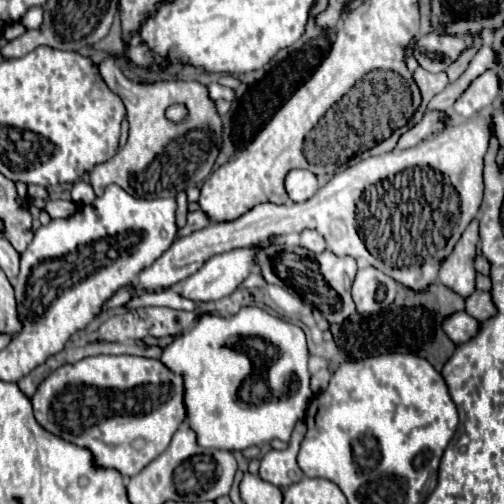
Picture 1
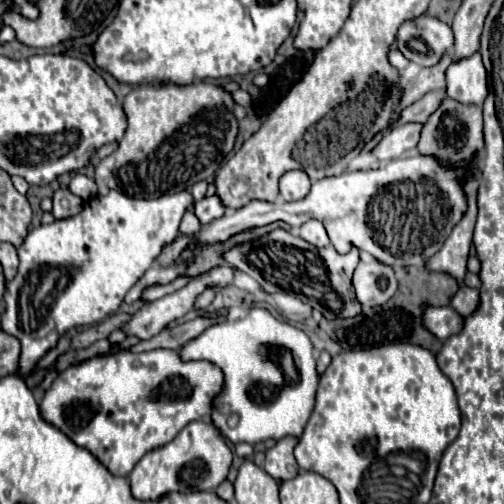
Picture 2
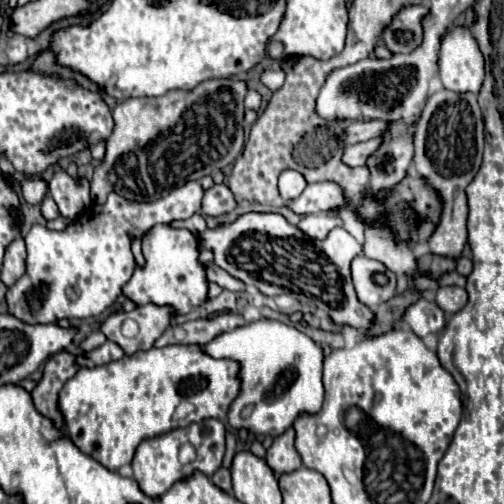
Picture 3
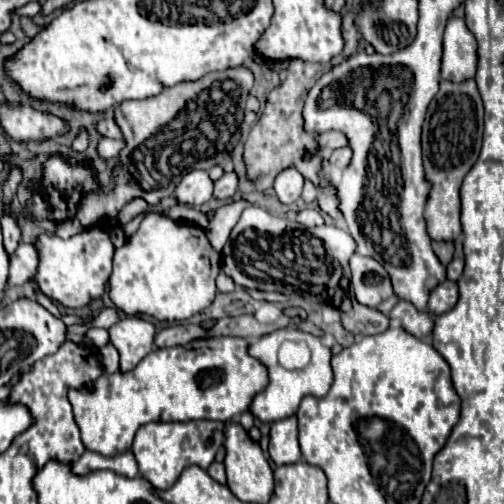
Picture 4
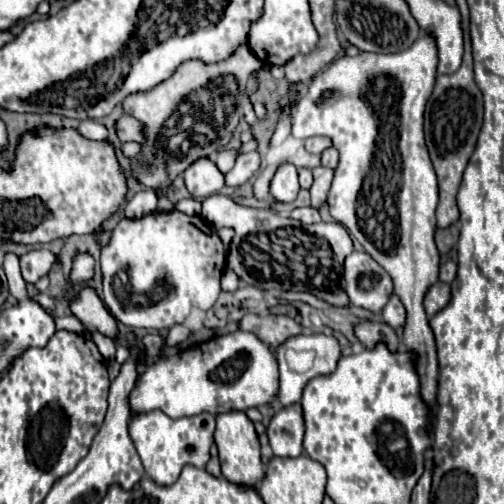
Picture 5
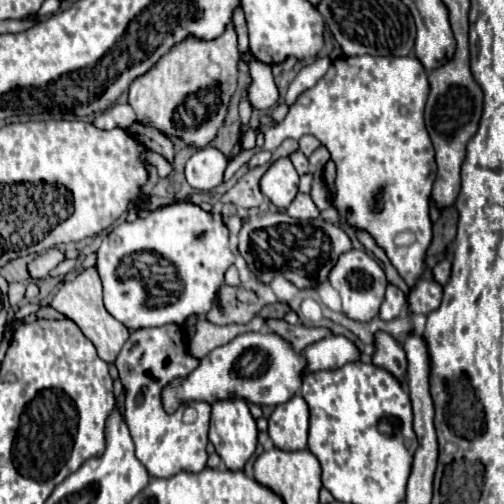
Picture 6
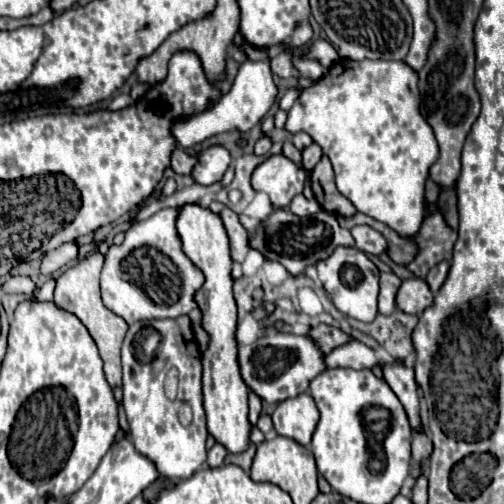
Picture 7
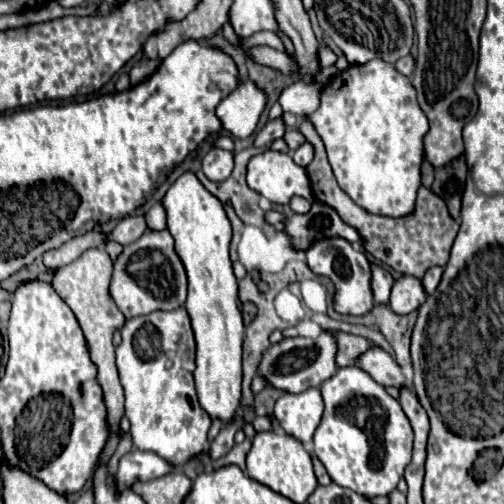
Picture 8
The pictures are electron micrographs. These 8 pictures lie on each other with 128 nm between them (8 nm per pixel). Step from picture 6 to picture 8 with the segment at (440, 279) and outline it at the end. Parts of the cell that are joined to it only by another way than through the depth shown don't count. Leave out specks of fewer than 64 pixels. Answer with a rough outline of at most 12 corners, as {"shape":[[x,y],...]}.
{"shape":[[434,266],[424,274],[422,286],[432,294],[440,282],[442,268]]}

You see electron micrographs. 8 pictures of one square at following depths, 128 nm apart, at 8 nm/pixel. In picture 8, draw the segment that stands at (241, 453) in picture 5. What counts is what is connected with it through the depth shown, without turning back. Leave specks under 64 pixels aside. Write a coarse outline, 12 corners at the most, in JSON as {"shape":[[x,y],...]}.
{"shape":[[194,172],[162,198],[188,274],[196,392],[240,406],[244,324],[230,220]]}

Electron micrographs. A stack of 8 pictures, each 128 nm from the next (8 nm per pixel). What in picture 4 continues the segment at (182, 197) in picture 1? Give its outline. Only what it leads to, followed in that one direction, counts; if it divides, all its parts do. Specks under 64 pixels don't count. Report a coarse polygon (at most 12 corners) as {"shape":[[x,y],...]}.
{"shape":[[186,204],[170,208],[168,216],[176,222],[208,226],[206,214]]}

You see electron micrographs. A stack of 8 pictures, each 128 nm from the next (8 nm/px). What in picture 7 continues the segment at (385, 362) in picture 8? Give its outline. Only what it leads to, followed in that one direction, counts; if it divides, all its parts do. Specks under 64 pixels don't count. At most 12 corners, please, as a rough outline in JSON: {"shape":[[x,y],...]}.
{"shape":[[358,340],[332,350],[328,368],[382,366],[372,348]]}

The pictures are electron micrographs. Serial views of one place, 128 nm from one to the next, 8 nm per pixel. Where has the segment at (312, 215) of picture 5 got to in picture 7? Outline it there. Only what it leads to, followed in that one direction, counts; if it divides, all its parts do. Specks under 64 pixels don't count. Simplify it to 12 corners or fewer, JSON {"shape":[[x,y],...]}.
{"shape":[[298,194],[290,202],[296,216],[312,216],[320,210],[314,198]]}

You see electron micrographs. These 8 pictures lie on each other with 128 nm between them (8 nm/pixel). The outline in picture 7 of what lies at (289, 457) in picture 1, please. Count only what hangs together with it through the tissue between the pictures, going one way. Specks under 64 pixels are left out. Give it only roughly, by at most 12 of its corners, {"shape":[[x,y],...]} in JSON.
{"shape":[[308,392],[272,414],[280,436],[308,446],[320,410]]}

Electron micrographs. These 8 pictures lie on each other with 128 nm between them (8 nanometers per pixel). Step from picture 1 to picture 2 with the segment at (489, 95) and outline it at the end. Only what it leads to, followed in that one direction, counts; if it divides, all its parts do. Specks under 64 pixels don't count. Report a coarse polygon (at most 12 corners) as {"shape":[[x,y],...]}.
{"shape":[[478,52],[446,68],[446,94],[482,106],[488,80]]}

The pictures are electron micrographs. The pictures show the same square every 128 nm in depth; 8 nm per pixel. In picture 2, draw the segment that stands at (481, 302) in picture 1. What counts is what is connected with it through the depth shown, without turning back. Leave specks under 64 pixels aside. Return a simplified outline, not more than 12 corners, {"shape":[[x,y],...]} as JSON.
{"shape":[[460,286],[450,306],[468,316],[476,310],[478,290]]}

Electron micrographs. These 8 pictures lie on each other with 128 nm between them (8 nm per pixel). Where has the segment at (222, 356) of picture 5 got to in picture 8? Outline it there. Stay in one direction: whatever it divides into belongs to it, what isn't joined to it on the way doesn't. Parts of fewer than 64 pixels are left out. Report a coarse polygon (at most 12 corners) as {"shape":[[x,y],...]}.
{"shape":[[336,336],[284,338],[260,362],[284,392],[336,374]]}

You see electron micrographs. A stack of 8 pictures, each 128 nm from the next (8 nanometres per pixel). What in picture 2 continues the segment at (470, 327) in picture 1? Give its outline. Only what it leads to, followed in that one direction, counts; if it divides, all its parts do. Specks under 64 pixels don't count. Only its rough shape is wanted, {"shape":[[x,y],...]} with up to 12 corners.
{"shape":[[428,306],[424,328],[440,340],[460,330],[450,306]]}

